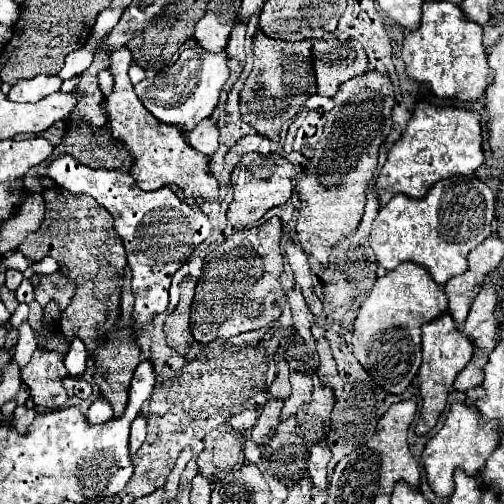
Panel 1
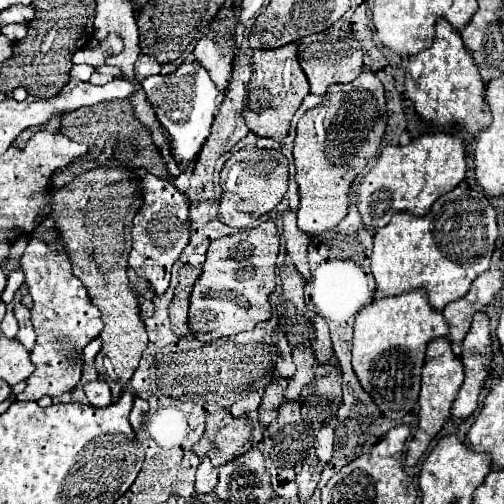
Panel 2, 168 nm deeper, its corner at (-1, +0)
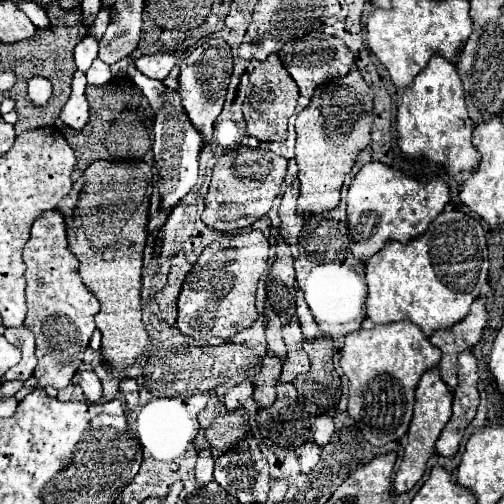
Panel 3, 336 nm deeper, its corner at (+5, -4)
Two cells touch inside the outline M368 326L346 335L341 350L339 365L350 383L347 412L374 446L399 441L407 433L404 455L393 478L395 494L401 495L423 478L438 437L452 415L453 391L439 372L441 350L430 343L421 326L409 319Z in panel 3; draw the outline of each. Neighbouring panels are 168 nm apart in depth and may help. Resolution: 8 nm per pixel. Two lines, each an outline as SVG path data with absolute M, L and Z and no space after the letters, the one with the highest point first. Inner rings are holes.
M409 319L387 324L368 324L368 326L370 328L364 325L346 335L339 365L350 383L348 414L354 418L368 443L382 447L386 443L399 441L408 432L418 381L426 370L439 367L441 350L430 343L429 336L424 335L421 326Z
M433 367L422 373L415 391L415 406L412 420L408 427L408 442L404 449L403 457L399 458L400 467L393 478L395 494L401 495L407 492L423 478L426 465L430 456L435 453L435 444L442 433L447 420L452 415L453 391L442 379L439 367Z

